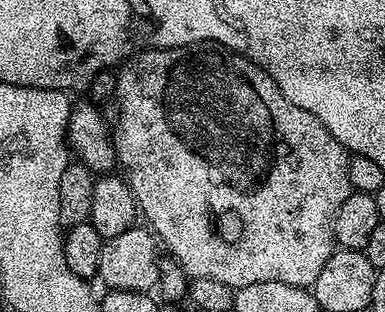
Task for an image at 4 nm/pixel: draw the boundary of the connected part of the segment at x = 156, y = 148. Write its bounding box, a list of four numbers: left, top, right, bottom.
[111,42,352,290]

